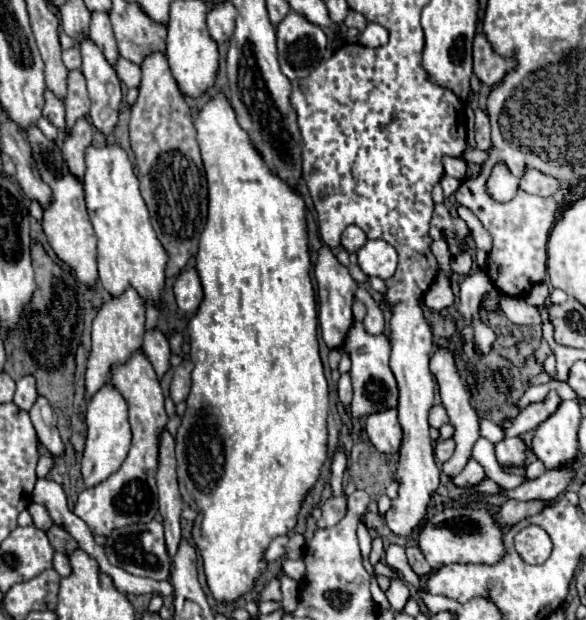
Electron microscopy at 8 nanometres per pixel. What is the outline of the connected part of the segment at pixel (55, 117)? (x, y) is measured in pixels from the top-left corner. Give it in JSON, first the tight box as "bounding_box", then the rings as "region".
{"bounding_box":[44,90,64,130],"region":[[[50,90],[46,92],[46,106],[44,106],[44,118],[50,120],[58,130],[64,128],[64,102],[56,98]]]}

